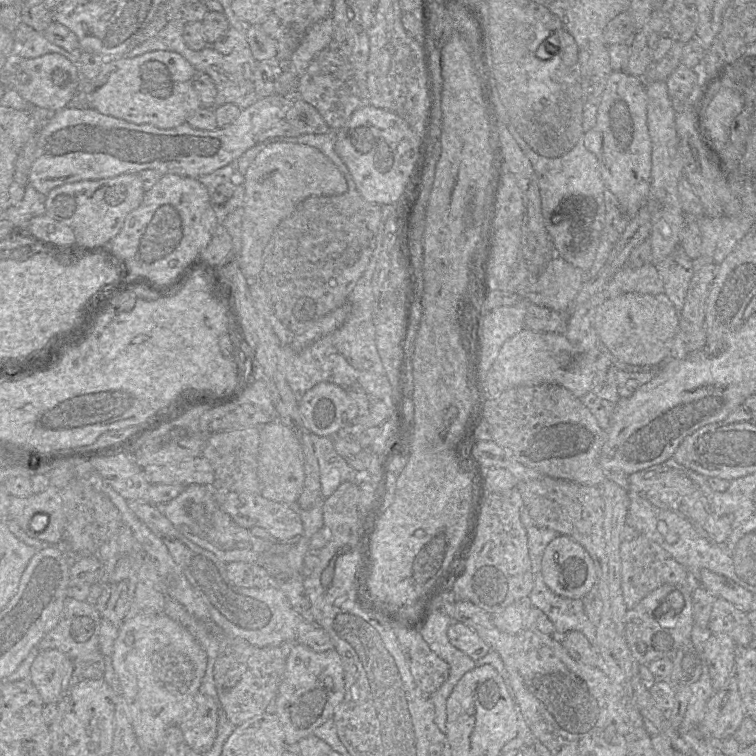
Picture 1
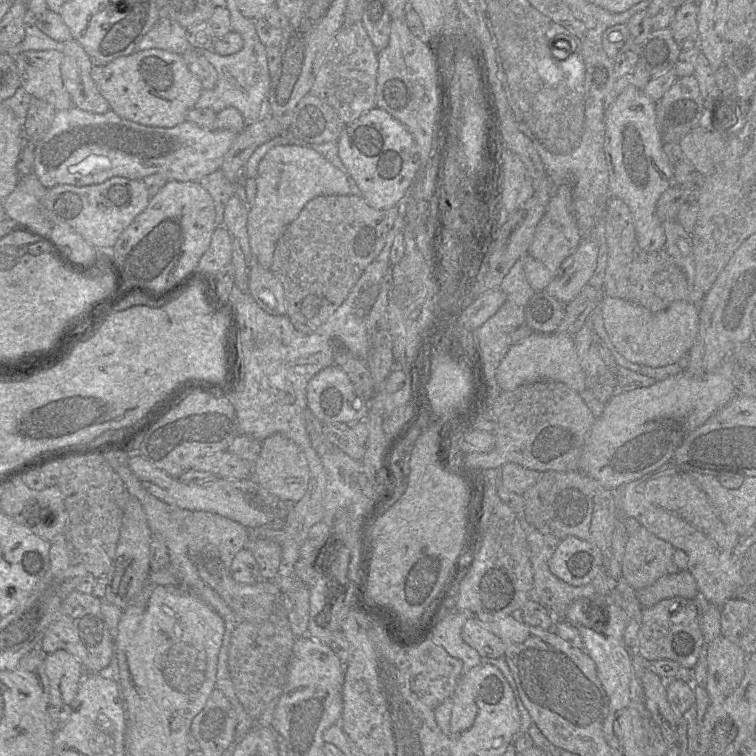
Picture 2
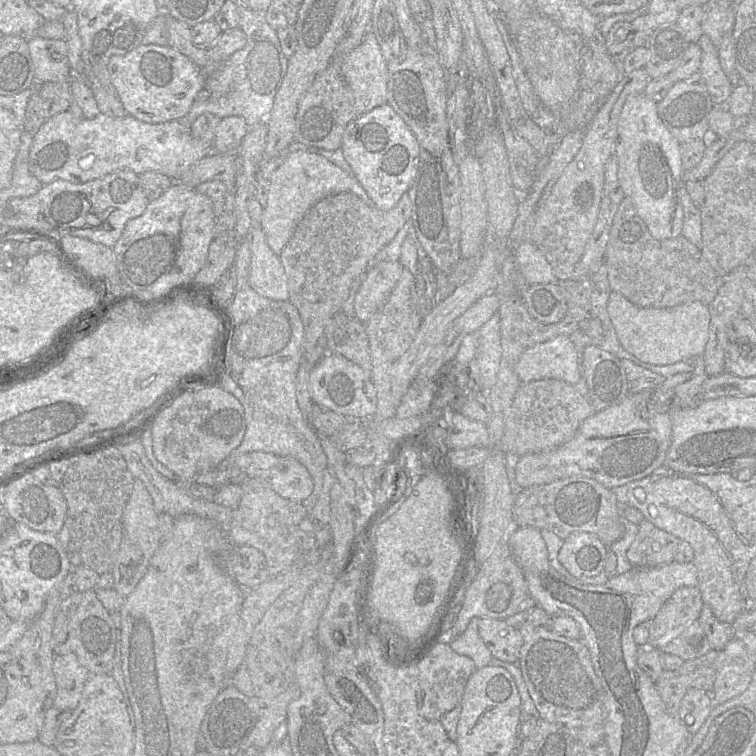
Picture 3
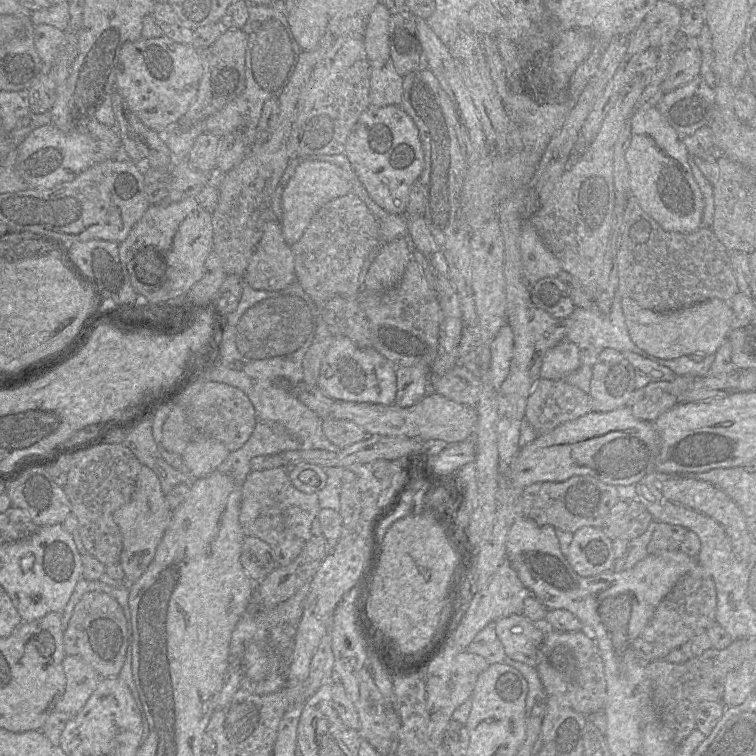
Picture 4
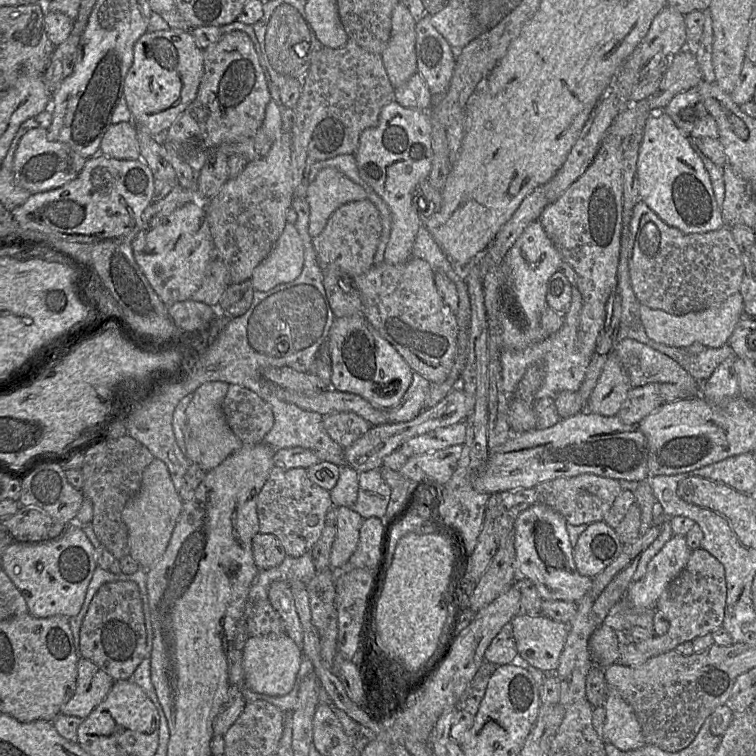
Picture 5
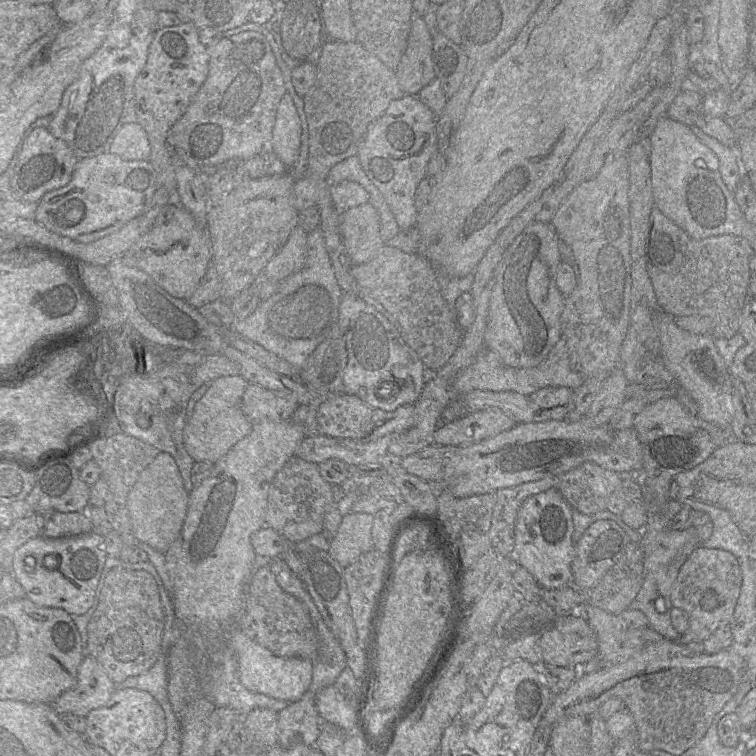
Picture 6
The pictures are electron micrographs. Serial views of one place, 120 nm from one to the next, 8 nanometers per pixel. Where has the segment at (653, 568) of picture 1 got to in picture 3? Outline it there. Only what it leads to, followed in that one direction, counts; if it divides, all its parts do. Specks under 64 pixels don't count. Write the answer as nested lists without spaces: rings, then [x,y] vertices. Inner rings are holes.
[[[643,519],[626,556],[633,567],[652,568],[674,561],[680,540]]]

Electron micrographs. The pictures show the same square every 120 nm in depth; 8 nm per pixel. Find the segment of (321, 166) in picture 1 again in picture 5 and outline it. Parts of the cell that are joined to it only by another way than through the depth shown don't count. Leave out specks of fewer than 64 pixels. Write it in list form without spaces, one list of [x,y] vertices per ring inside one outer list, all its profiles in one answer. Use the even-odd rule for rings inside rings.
[[[321,169],[309,183],[305,195],[310,209],[310,236],[318,236],[325,228],[329,217],[341,205],[366,198],[365,190],[338,170]]]

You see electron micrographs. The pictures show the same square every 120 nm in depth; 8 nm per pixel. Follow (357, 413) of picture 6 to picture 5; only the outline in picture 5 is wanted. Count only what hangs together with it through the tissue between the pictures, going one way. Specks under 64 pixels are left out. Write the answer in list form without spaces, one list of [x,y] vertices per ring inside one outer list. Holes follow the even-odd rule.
[[[336,412],[322,415],[328,435],[343,448],[350,446],[371,427],[370,423],[354,412]]]

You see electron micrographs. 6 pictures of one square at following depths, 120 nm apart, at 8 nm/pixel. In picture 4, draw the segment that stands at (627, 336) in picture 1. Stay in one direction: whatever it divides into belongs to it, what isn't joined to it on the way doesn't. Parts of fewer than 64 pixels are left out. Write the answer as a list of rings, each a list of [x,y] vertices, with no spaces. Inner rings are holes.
[[[628,297],[620,298],[620,304],[632,342],[647,354],[663,360],[675,359],[684,355],[693,359],[703,359],[705,355],[715,354],[732,330],[733,311],[730,302],[720,299],[710,299],[680,310],[662,313],[643,308]]]

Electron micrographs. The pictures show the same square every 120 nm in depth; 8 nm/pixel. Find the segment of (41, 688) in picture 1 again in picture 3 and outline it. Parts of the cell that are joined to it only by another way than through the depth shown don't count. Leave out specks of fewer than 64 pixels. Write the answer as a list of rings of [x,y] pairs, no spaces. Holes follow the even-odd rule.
[[[74,653],[55,655],[52,671],[56,682],[53,707],[73,711],[81,698],[84,686],[91,676]]]

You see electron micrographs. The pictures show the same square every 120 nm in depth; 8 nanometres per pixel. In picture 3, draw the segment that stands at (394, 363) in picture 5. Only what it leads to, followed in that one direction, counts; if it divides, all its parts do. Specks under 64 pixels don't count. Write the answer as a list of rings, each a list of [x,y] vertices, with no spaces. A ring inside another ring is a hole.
[[[328,352],[310,373],[310,390],[315,404],[345,416],[347,419],[370,420],[377,406],[374,384],[364,370],[337,353]]]

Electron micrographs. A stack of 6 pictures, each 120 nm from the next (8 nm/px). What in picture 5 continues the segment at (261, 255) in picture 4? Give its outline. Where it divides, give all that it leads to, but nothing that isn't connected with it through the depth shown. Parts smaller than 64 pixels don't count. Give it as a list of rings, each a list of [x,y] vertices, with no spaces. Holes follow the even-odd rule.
[[[286,223],[285,228],[268,256],[253,270],[250,280],[257,291],[268,291],[280,284],[295,280],[302,271],[304,249],[295,225]]]

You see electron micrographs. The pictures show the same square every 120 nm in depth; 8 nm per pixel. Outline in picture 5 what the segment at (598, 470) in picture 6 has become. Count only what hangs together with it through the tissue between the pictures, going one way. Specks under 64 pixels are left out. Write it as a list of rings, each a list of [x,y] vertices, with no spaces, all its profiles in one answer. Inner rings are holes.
[[[585,473],[574,477],[559,477],[535,486],[536,502],[549,506],[560,513],[568,524],[581,525],[603,521],[606,513],[620,494],[616,479]]]

